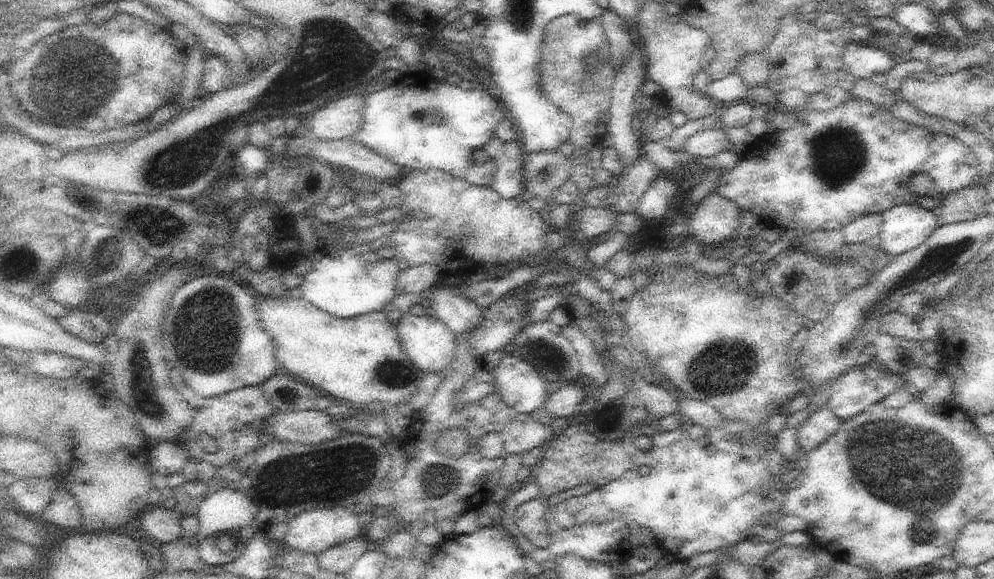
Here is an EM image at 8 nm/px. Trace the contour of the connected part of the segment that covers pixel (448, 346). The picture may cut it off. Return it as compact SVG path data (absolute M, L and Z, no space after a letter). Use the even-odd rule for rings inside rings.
M404 314L396 321L404 352L425 374L444 370L456 358L457 336L437 316Z

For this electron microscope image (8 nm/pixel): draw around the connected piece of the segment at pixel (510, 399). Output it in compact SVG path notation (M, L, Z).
M503 354L492 374L497 393L516 412L530 414L544 407L550 396L548 383L524 359Z

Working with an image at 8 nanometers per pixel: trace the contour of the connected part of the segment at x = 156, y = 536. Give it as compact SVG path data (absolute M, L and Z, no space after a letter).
M154 502L152 508L141 515L141 524L148 539L160 545L175 541L182 532L182 517L178 508L166 509Z

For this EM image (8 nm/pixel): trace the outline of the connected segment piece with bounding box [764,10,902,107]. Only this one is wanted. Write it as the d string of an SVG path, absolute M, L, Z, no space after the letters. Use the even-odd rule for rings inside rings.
M803 10L793 15L784 15L775 39L764 52L772 66L770 88L773 92L780 94L786 89L800 89L812 96L830 87L840 87L854 97L876 103L881 107L902 101L899 92L895 95L884 85L856 78L844 68L843 54L848 43L853 40L855 25L852 21L846 21L839 29L827 31L817 29L814 23L802 21L802 15Z

